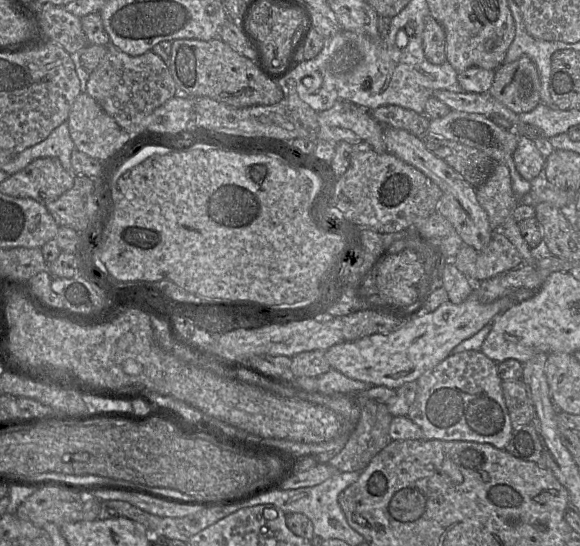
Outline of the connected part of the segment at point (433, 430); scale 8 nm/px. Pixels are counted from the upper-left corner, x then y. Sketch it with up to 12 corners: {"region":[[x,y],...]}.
{"region":[[481,350],[419,377],[407,416],[425,439],[504,449],[513,428]]}

